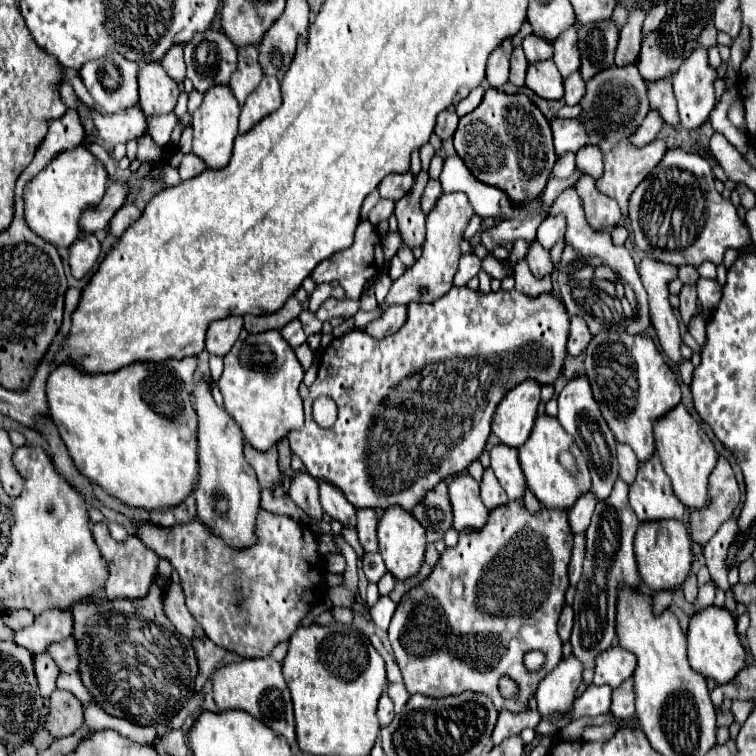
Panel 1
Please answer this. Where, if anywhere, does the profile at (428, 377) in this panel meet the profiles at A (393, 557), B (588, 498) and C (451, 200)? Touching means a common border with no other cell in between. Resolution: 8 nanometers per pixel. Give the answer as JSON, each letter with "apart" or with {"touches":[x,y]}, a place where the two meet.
{"A":{"touches":[399,506]},"B":"apart","C":{"touches":[431,302]}}

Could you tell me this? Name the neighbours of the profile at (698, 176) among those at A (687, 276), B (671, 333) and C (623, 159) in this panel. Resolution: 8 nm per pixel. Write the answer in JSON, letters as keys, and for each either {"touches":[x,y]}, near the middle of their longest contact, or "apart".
{"A":{"touches":[688,264]},"B":{"touches":[661,261]},"C":{"touches":[641,181]}}

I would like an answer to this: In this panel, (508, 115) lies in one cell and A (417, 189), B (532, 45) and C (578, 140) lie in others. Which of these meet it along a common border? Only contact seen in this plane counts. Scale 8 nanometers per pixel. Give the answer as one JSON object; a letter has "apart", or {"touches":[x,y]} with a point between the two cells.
{"A":"apart","B":"apart","C":{"touches":[552,138]}}

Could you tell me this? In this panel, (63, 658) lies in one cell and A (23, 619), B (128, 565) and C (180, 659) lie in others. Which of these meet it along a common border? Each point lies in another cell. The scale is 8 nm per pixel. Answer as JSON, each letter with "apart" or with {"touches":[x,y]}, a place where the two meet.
{"A":"apart","B":"apart","C":{"touches":[76,652]}}

